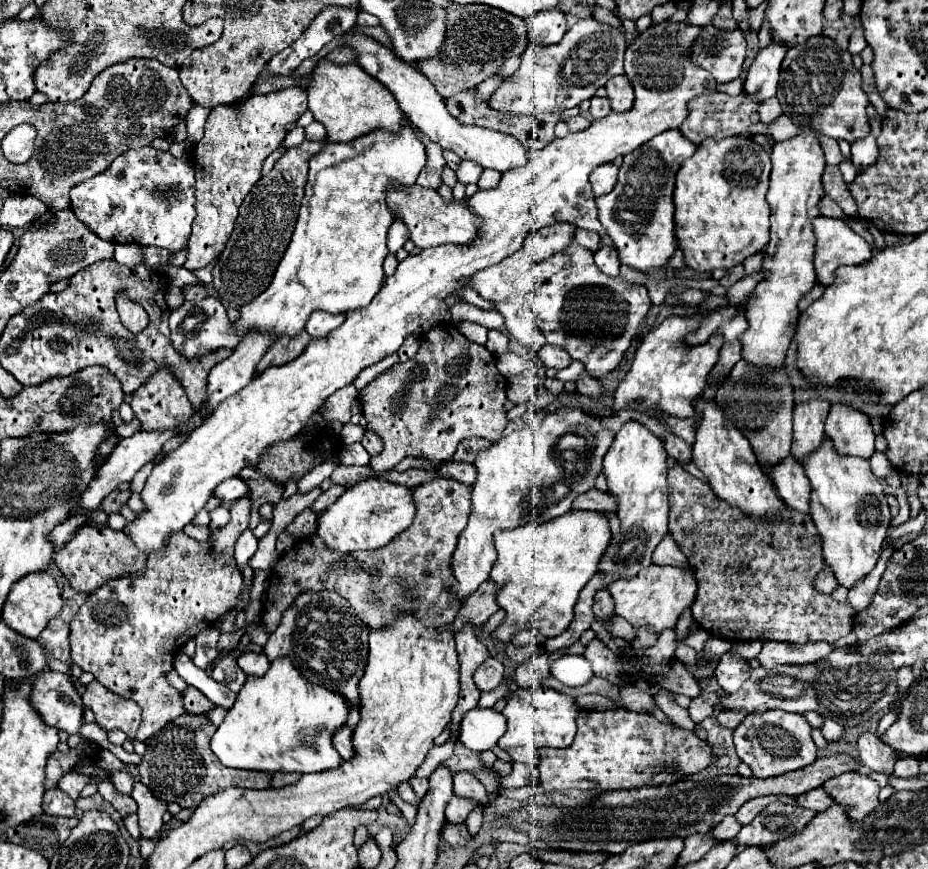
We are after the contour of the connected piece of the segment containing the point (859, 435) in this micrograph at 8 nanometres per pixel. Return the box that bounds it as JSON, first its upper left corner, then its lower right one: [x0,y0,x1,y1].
[824,405,874,459]

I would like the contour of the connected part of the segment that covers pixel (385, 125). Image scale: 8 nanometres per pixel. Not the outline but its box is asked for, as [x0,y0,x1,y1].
[306,57,406,143]

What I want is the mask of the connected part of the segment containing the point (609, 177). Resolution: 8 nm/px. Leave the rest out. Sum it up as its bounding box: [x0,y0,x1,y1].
[590,163,618,197]

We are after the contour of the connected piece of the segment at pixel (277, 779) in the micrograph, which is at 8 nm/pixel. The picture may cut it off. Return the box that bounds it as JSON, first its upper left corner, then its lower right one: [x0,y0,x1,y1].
[270,773,298,789]

